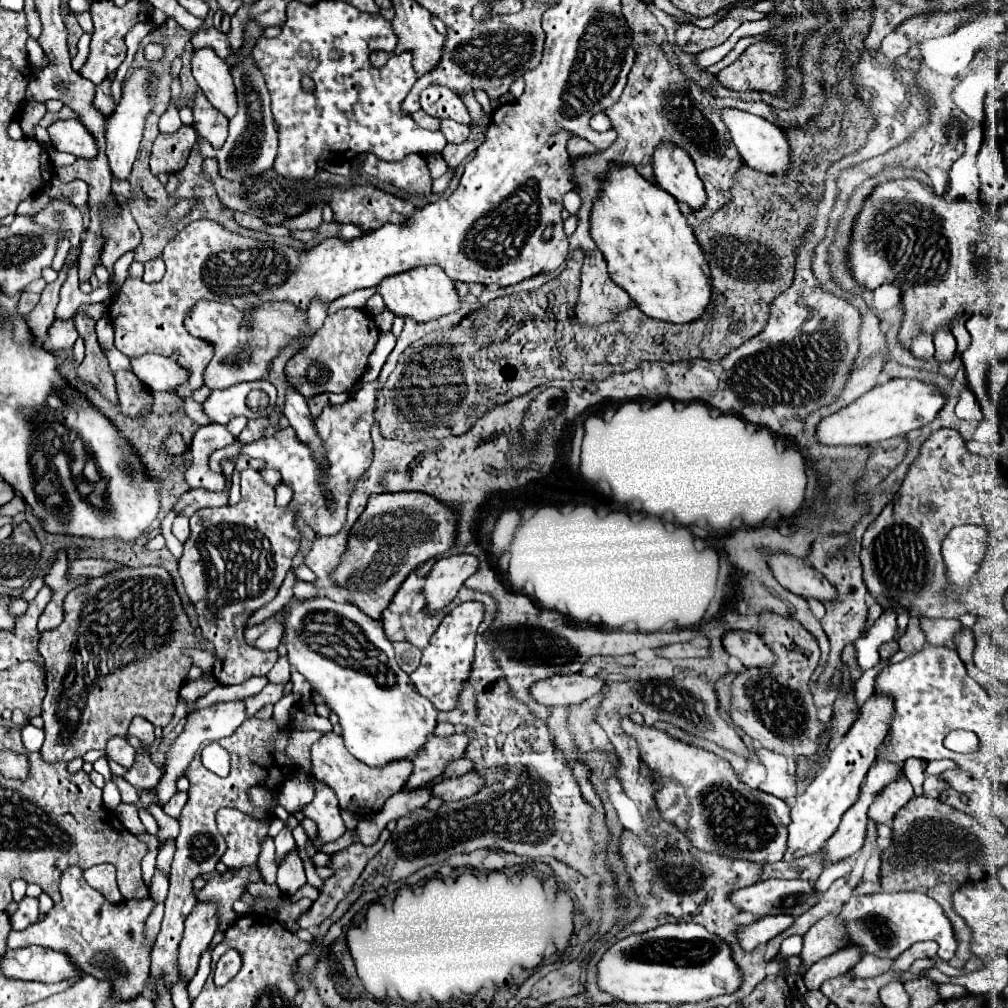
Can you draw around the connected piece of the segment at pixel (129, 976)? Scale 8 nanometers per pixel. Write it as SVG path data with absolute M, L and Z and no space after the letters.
M74 866L62 874L60 894L62 894L62 900L40 922L32 924L32 928L28 928L28 930L10 932L8 948L24 948L24 946L36 944L36 946L44 946L44 948L64 950L72 956L74 964L84 974L92 974L96 978L110 978L114 984L112 998L128 1000L132 996L142 994L144 984L150 976L150 950L144 948L144 944L142 944L144 942L144 922L146 922L154 902L150 898L146 898L146 900L122 900L120 904L110 904L108 900L104 900L104 896L100 896L100 892L96 892L92 886L88 886L88 882L82 876L82 870L74 868Z

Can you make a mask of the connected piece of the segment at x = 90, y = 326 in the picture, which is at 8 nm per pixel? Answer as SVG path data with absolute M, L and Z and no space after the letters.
M76 314L76 328L78 328L78 334L84 338L85 344L84 362L78 368L78 376L86 384L94 386L112 404L116 404L118 398L116 398L115 374L100 348L95 325L96 322L90 317Z

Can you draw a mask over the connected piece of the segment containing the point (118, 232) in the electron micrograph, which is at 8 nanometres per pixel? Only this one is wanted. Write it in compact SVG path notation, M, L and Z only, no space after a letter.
M122 210L120 218L112 220L106 224L104 228L104 236L106 236L106 246L102 250L102 264L106 266L106 270L110 272L110 282L114 286L114 264L116 260L128 252L128 250L136 250L136 246L142 240L142 232L138 228L138 224L134 222L134 218L130 216L128 210Z

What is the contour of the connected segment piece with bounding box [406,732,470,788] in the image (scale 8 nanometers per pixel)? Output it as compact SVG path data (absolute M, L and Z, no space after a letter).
M458 732L450 738L430 738L428 744L424 744L424 748L412 758L414 770L412 776L408 778L410 788L418 788L422 784L426 784L428 780L436 778L442 774L446 762L462 758L466 746L468 746L468 736Z

